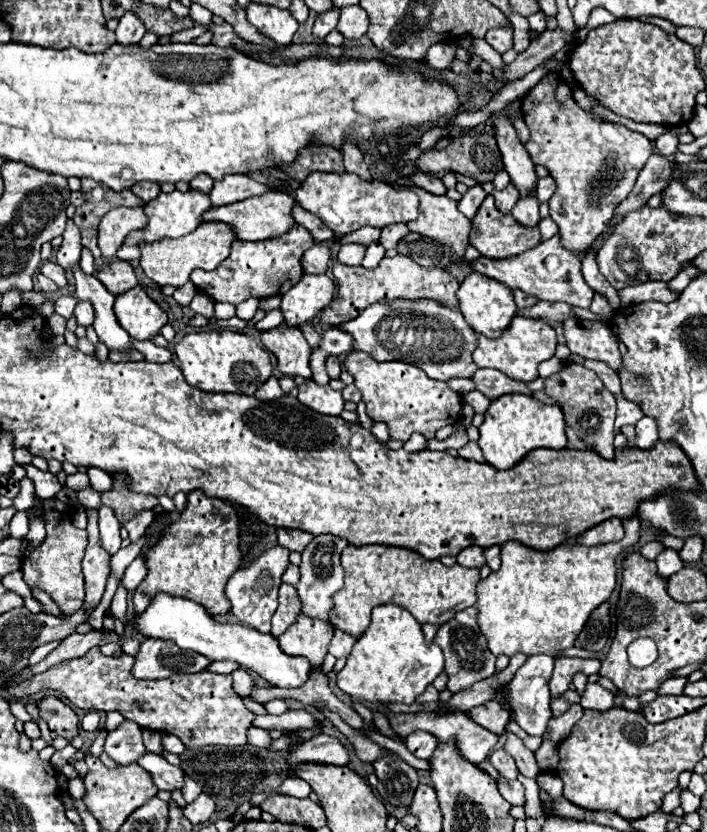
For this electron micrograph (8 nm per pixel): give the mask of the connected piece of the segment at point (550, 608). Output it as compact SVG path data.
M624 519L624 539L618 543L604 543L604 545L594 545L594 547L584 547L576 543L564 543L558 545L552 551L536 551L530 549L518 541L508 541L502 545L502 567L494 573L490 573L484 581L478 585L478 621L480 621L480 631L488 637L488 647L494 655L508 655L512 657L514 653L522 651L526 655L536 655L536 653L546 653L554 655L562 649L568 649L574 645L580 629L584 627L586 619L590 613L608 601L616 587L616 559L620 555L628 555L632 547L640 539L640 519Z

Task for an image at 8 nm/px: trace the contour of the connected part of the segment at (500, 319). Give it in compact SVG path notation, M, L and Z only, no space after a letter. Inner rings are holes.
M470 273L460 283L460 289L458 289L456 297L458 297L458 307L460 307L462 315L466 317L466 323L476 333L486 335L486 337L498 337L504 331L504 327L510 325L510 319L518 311L516 303L514 303L514 297L512 297L512 289L508 289L506 285L500 285L498 281L494 281L490 277L484 277L480 273Z

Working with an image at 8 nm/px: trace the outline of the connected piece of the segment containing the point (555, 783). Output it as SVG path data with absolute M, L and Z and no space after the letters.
M540 773L536 777L536 783L540 789L544 789L552 799L562 797L562 779L556 773Z

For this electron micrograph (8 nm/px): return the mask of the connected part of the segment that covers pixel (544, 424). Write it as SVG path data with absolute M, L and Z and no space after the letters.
M512 393L494 399L484 413L484 423L480 425L480 439L478 445L484 453L486 463L494 465L496 469L508 469L516 465L524 455L528 455L536 447L548 449L562 449L566 447L566 433L564 433L564 417L558 405L546 405L532 395Z

